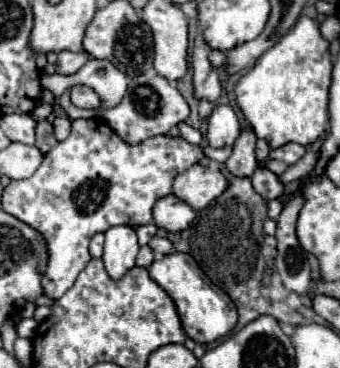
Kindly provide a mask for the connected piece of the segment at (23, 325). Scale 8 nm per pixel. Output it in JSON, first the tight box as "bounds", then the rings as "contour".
{"bounds":[17,319,37,339],"contour":[[[23,319],[23,321],[17,325],[17,335],[31,339],[33,333],[35,333],[35,327],[37,327],[37,321],[35,321],[35,319]]]}

